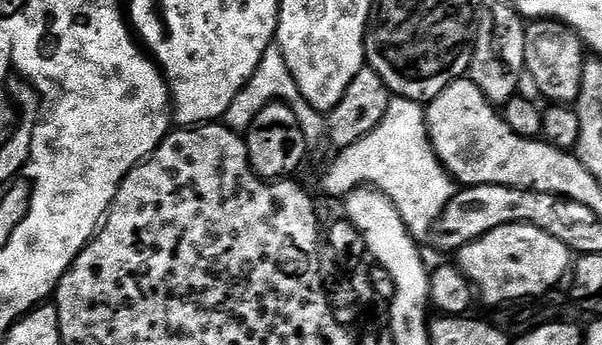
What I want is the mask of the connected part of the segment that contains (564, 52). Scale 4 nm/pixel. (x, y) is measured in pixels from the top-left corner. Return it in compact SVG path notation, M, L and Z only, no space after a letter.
M536 19L527 26L524 67L534 83L538 83L538 91L545 102L571 106L580 98L585 60L586 46L569 25Z

